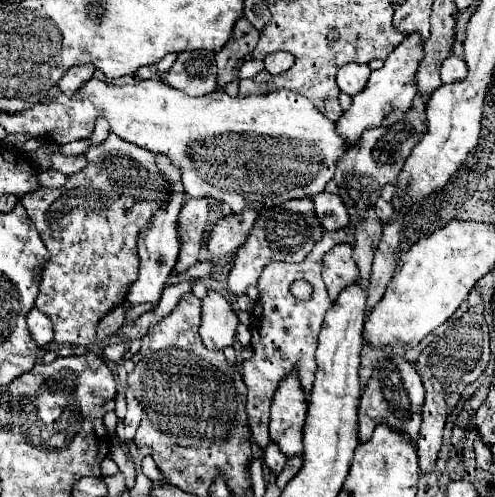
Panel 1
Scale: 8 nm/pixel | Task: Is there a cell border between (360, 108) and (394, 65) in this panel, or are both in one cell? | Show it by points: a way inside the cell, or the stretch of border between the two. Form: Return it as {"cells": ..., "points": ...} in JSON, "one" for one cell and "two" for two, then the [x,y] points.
{"cells":"one","points":[[367,99]]}

